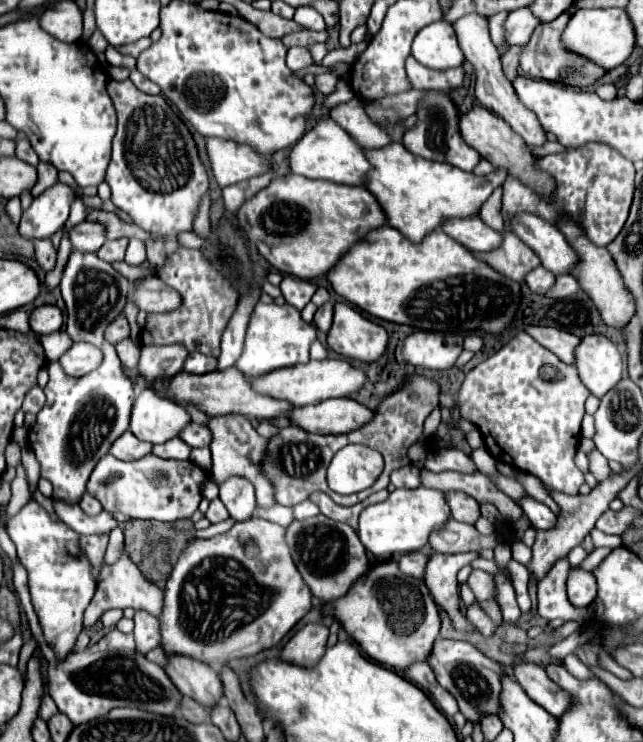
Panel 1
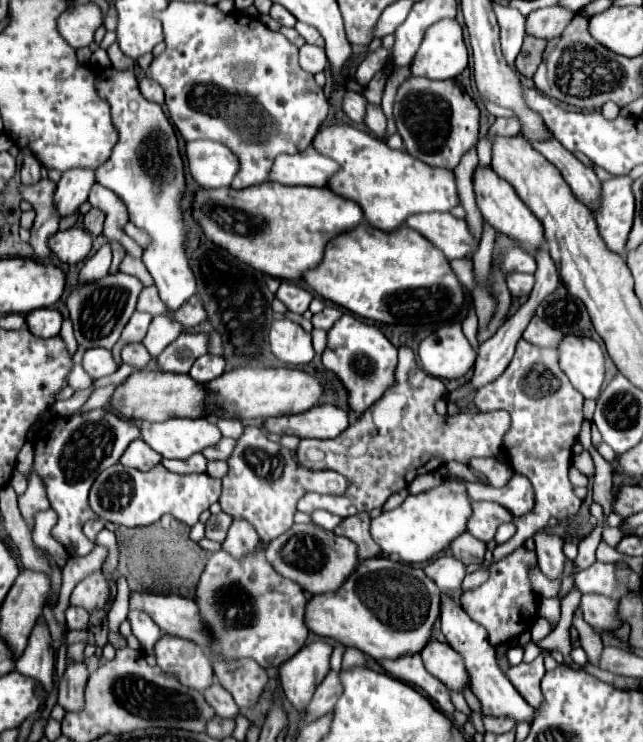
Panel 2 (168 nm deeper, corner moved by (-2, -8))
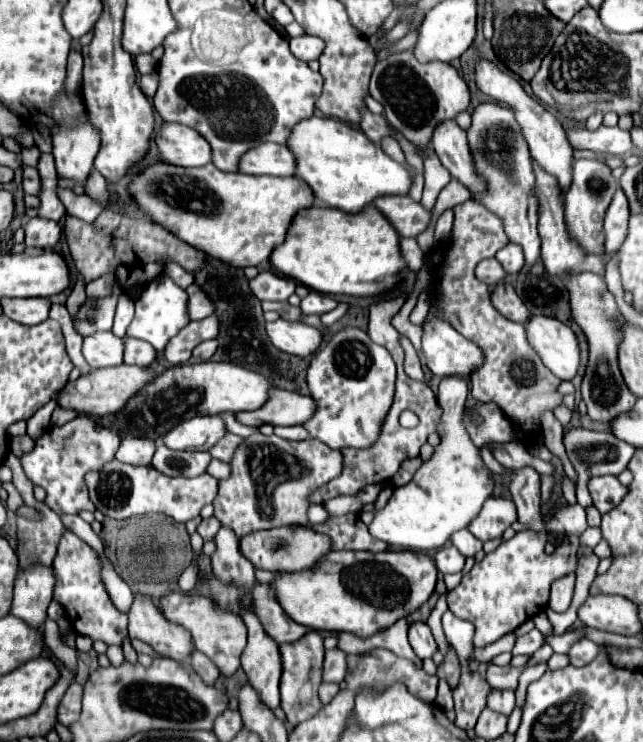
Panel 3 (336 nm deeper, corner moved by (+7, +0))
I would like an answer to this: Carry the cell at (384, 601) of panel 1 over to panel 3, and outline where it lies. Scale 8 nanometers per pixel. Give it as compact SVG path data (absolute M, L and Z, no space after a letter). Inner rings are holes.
M329 552L309 572L277 574L273 588L277 588L277 600L281 600L285 612L297 624L311 630L351 632L369 638L387 630L399 618L417 612L433 594L435 580L437 570L433 568L433 560L421 552Z

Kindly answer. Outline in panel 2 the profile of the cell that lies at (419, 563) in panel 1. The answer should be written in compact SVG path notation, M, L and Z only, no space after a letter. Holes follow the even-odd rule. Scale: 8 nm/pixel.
M452 554L440 556L436 560L432 560L424 572L440 586L440 590L445 593L456 594L459 602L459 597L462 594L461 584L466 576L466 566L454 558Z

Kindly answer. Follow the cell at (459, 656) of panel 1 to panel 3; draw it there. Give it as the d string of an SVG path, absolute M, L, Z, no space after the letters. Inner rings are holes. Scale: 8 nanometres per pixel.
M415 622L409 626L409 644L421 660L433 658L433 654L437 652L437 644L433 640L433 634L431 634L429 626L423 622Z

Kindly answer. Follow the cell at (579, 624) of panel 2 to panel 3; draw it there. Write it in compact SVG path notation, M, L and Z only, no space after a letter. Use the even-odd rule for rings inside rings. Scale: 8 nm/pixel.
M565 576L565 578L555 580L555 584L551 588L549 608L555 612L565 612L571 606L573 588L575 588L575 576Z

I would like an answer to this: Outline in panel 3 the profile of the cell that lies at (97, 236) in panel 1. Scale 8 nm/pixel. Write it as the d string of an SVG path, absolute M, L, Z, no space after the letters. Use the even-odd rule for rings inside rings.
M31 218L25 226L25 244L35 248L55 248L63 236L63 226L45 218Z

